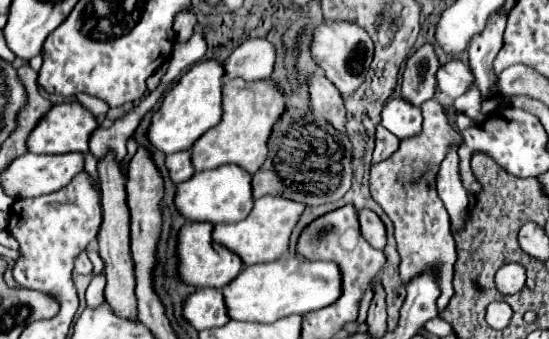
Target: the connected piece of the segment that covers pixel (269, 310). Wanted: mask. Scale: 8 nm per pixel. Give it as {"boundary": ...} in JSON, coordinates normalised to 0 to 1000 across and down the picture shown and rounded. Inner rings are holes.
{"boundary":[[[514,758],[495,776],[455,782],[404,853],[415,929],[430,947],[499,953],[525,929],[557,929],[576,912],[605,900],[619,876],[623,829],[619,788],[605,770],[550,770],[539,758]]]}

